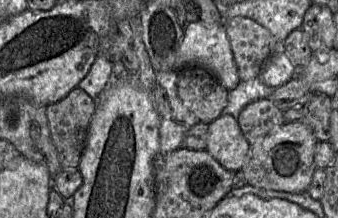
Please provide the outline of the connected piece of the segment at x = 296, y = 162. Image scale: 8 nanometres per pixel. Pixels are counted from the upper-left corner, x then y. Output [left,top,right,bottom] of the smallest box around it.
[241,122,318,193]

